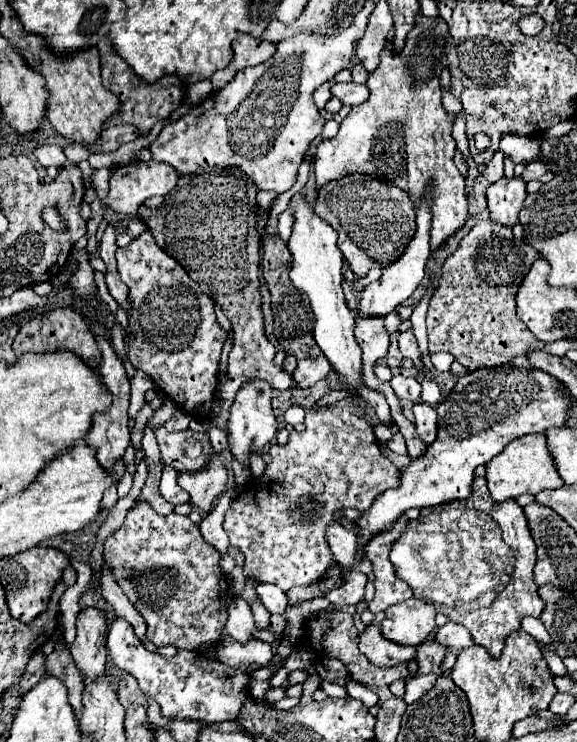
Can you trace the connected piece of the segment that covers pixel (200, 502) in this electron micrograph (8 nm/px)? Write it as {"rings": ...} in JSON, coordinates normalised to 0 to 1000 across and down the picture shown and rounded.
{"rings":[[[367,615],[340,636],[308,636],[308,652],[333,668],[333,679],[354,690],[364,690],[371,674],[392,660],[395,636],[378,615]]]}

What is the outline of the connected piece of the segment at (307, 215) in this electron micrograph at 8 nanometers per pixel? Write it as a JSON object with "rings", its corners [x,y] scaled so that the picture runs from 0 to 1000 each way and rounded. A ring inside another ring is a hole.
{"rings":[[[513,261],[503,270],[503,278],[513,286],[513,299],[510,299],[510,313],[499,323],[499,334],[506,340],[506,364],[503,364],[503,377],[506,383],[534,396],[537,402],[537,415],[544,420],[544,458],[555,466],[558,477],[572,488],[575,499],[586,504],[586,512],[596,526],[610,536],[620,536],[614,547],[627,547],[627,534],[624,523],[631,520],[627,515],[627,472],[614,456],[614,420],[600,412],[596,394],[593,394],[593,345],[582,332],[582,313],[568,299],[562,299],[555,291],[541,286],[541,280],[527,272],[523,261]]]}

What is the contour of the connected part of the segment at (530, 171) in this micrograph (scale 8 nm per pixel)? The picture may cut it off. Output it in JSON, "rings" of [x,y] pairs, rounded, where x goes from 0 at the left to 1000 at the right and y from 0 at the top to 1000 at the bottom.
{"rings":[[[929,216],[929,218],[922,218],[922,221],[915,221],[915,224],[908,226],[905,240],[908,240],[912,245],[919,245],[919,243],[936,243],[936,240],[946,237],[946,235],[950,235],[950,226],[939,224],[936,216]]]}

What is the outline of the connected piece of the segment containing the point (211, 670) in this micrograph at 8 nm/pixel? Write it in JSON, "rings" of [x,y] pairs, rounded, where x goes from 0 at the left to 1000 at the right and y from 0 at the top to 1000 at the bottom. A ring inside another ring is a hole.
{"rings":[[[201,833],[191,841],[184,871],[198,895],[218,908],[232,911],[243,922],[243,930],[250,930],[277,949],[284,968],[326,968],[357,976],[406,970],[430,938],[433,903],[388,898],[374,887],[354,884],[347,879],[308,876],[302,887],[284,887],[270,879],[256,879],[215,833]]]}

